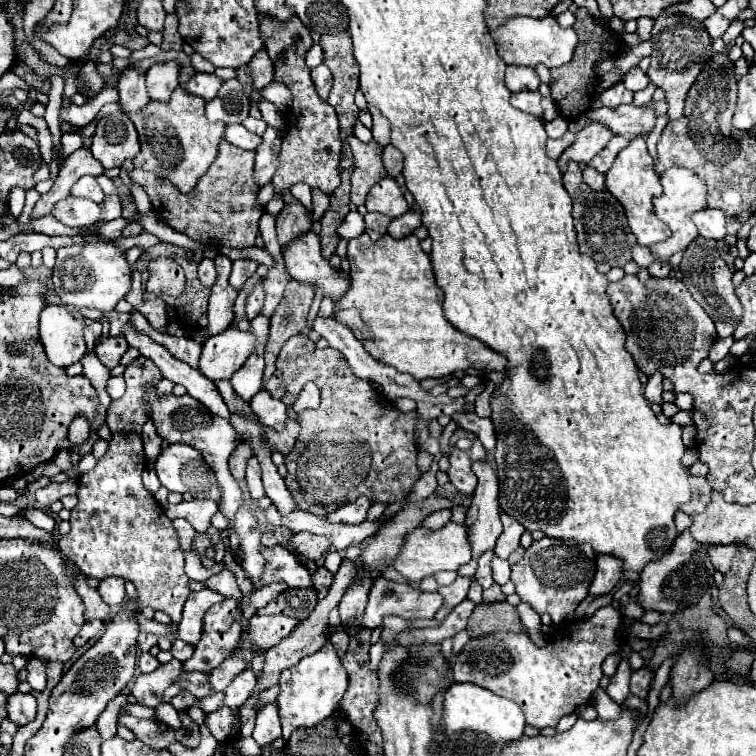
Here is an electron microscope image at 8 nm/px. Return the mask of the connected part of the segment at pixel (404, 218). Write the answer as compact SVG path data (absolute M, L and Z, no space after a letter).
M408 210L406 214L394 218L388 226L388 234L394 238L404 238L412 234L412 230L420 228L420 212L418 210Z

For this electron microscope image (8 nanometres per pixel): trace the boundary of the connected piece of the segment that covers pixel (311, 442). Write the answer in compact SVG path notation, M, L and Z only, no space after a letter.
M294 336L282 346L276 368L282 372L286 384L286 392L280 398L284 404L294 404L306 382L316 382L322 394L322 404L318 410L298 412L296 422L300 424L300 434L296 438L294 450L284 460L288 468L286 486L300 510L324 516L344 504L354 502L358 496L368 496L372 502L392 504L402 500L410 492L414 482L420 478L420 472L416 468L418 448L414 440L414 426L418 420L416 412L400 412L400 424L392 424L392 420L398 420L398 414L394 412L394 408L382 408L380 398L372 390L370 382L356 378L338 350L318 350L306 336Z

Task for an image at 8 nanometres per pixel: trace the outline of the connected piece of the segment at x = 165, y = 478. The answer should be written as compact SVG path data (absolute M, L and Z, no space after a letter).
M170 444L168 448L162 450L158 460L154 462L154 468L162 486L166 486L170 492L180 492L180 494L190 492L192 498L210 498L212 494L216 494L220 498L220 488L218 488L214 472L210 472L210 466L202 460L202 454L192 446Z

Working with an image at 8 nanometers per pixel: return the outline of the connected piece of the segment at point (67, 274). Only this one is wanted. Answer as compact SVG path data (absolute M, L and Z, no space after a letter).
M98 240L90 244L64 246L56 254L56 266L52 270L52 282L62 304L96 310L114 310L114 306L130 292L132 268L122 248L116 248L112 240Z

